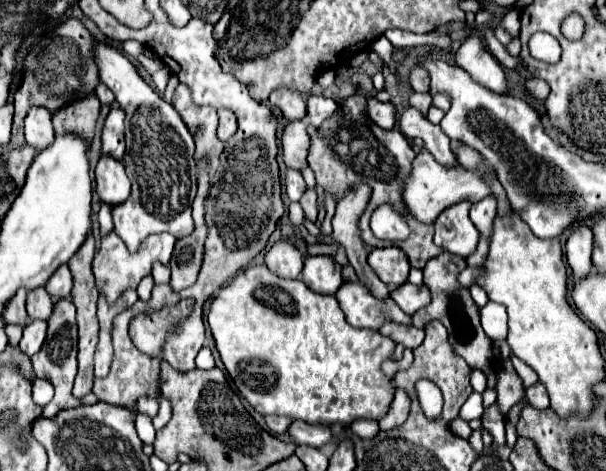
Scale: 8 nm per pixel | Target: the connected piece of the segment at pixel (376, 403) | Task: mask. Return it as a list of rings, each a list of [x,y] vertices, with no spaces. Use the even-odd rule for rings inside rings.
[[[250,266],[220,288],[210,304],[208,324],[230,378],[262,416],[284,414],[294,420],[332,426],[336,422],[350,424],[356,418],[378,420],[388,412],[394,388],[390,386],[390,378],[382,374],[380,364],[392,356],[394,342],[378,330],[350,326],[334,296],[312,292],[302,280],[284,280],[266,266]],[[254,294],[266,294],[266,302],[258,300]]]

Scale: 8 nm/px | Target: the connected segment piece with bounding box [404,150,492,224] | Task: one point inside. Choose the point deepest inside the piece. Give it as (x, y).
(431, 187)

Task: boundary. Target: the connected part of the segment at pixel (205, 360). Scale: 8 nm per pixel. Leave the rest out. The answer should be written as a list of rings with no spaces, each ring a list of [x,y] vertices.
[[[204,346],[204,348],[198,352],[196,366],[198,366],[198,368],[202,368],[202,370],[210,370],[210,368],[214,368],[214,356],[212,356],[210,348],[206,348],[206,346]]]

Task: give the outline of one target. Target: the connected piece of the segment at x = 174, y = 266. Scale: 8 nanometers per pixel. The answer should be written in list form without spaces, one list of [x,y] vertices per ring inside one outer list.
[[[196,220],[196,228],[190,236],[182,238],[174,246],[174,254],[170,258],[170,286],[174,292],[188,288],[196,282],[196,276],[200,272],[202,256],[204,256],[204,240],[206,240],[206,224],[204,220]]]

